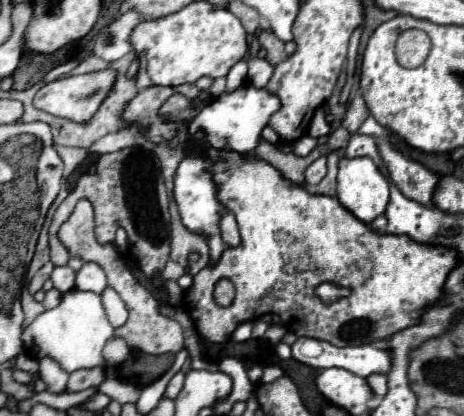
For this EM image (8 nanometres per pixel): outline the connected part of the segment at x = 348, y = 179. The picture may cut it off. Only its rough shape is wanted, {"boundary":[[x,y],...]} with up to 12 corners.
{"boundary":[[343,158],[337,198],[369,224],[385,212],[389,182],[371,158]]}

